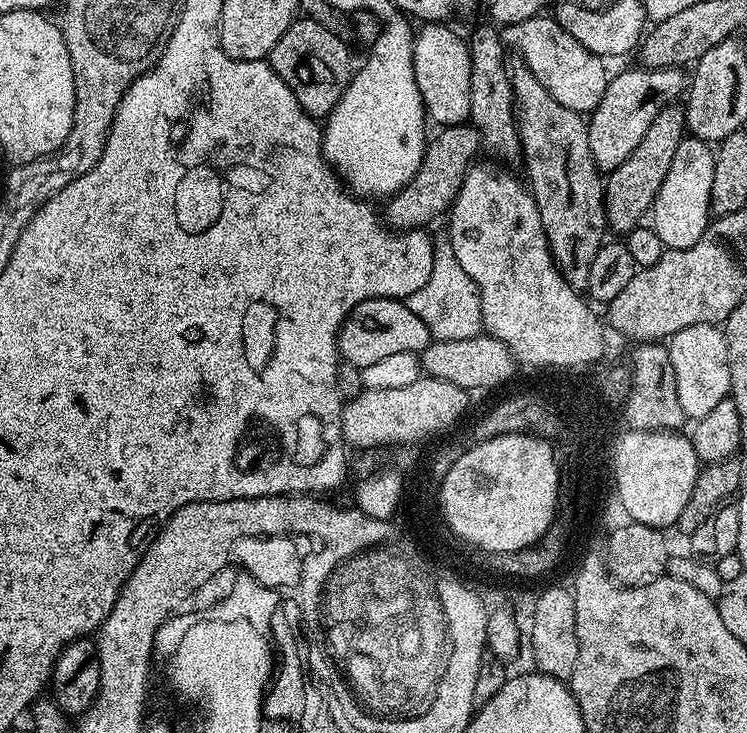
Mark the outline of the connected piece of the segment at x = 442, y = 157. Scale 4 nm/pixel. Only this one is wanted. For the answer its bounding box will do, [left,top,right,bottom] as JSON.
[382,123,481,230]

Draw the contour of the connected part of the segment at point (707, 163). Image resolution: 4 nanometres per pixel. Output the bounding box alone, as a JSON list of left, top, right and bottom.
[650,136,714,249]

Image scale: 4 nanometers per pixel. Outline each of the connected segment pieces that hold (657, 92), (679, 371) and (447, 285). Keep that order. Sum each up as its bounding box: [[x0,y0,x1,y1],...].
[[586,67,686,174],[666,324,731,421],[406,238,484,340]]

